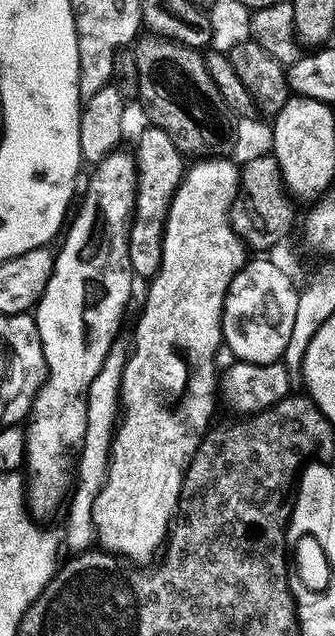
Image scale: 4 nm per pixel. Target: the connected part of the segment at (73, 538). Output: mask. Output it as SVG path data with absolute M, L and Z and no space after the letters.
M98 376L91 385L85 399L87 404L87 432L79 447L79 457L75 462L75 485L68 499L69 515L65 518L65 546L70 555L81 554L94 545L97 533L93 523L95 496L105 482L105 472L109 468L109 448L113 445L115 423L119 418L119 386L106 376Z

